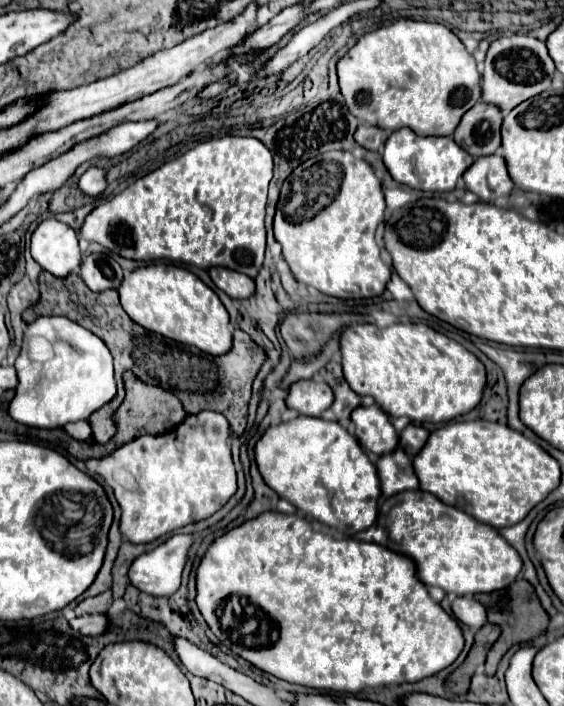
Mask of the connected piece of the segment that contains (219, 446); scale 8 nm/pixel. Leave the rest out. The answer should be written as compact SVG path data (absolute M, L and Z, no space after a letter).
M202 410L186 416L172 432L158 434L154 438L140 436L106 458L86 460L88 472L98 474L116 496L122 510L122 538L132 544L146 544L218 512L236 492L236 470L228 438L230 424L226 416Z

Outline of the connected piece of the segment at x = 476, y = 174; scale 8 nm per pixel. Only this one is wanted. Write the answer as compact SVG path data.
M500 154L482 156L464 172L464 184L482 202L494 202L500 196L510 196L512 180L506 172L506 162Z

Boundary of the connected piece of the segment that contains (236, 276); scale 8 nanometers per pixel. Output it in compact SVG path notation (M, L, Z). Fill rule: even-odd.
M210 268L208 274L212 282L230 298L248 298L254 294L254 280L246 274L234 272L230 268Z

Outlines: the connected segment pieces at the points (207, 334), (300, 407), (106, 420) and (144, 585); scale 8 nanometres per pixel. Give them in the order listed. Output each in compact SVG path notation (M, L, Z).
M150 263L138 268L124 276L118 294L124 312L150 332L196 346L206 354L224 354L232 346L228 312L218 300L216 292L212 292L198 276L181 265Z
M298 380L288 388L286 406L304 416L320 416L334 402L332 388L326 382Z
M100 408L94 412L94 416L88 418L90 428L92 428L92 438L98 444L106 444L114 436L114 422L112 422L112 408Z
M174 534L158 548L138 556L128 568L128 580L150 596L170 596L180 586L186 552L192 546L190 534Z

